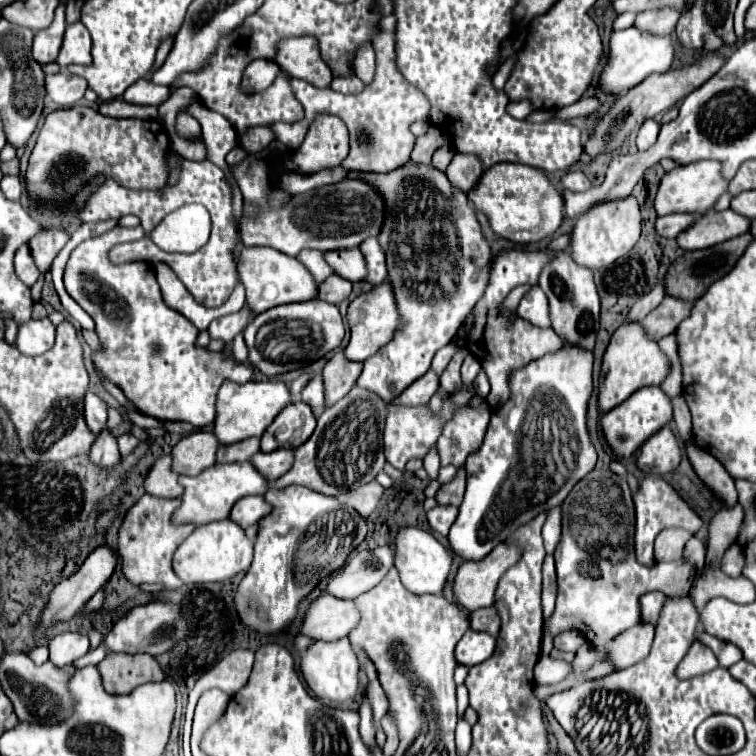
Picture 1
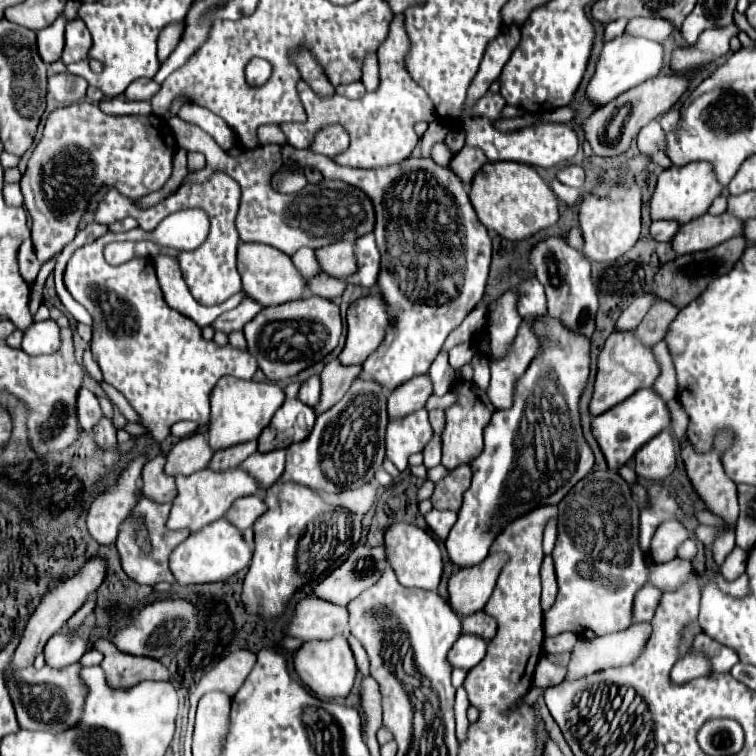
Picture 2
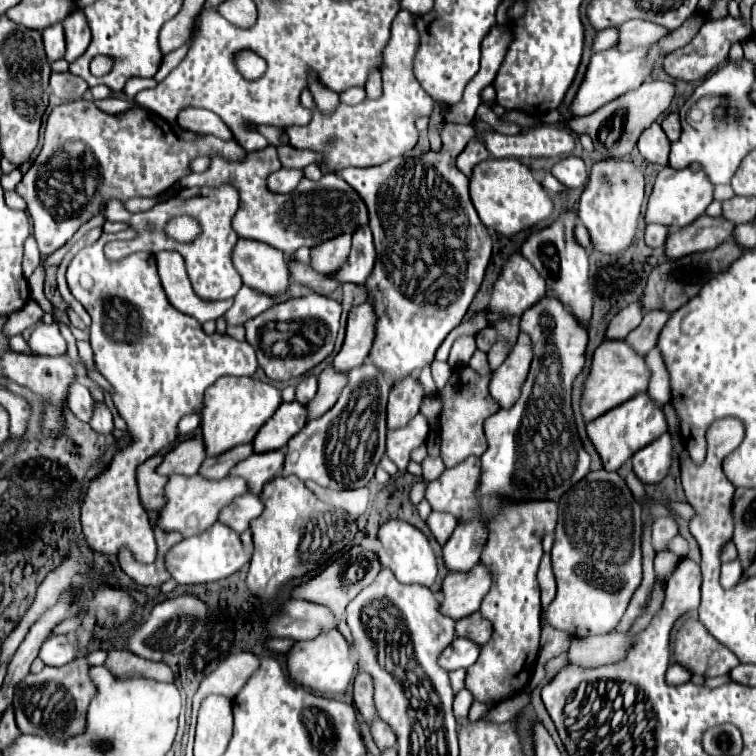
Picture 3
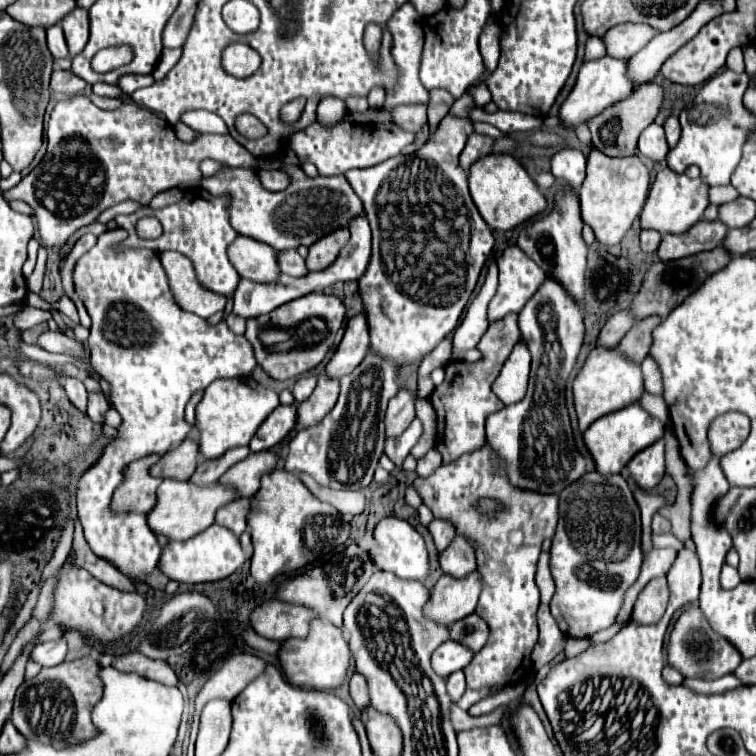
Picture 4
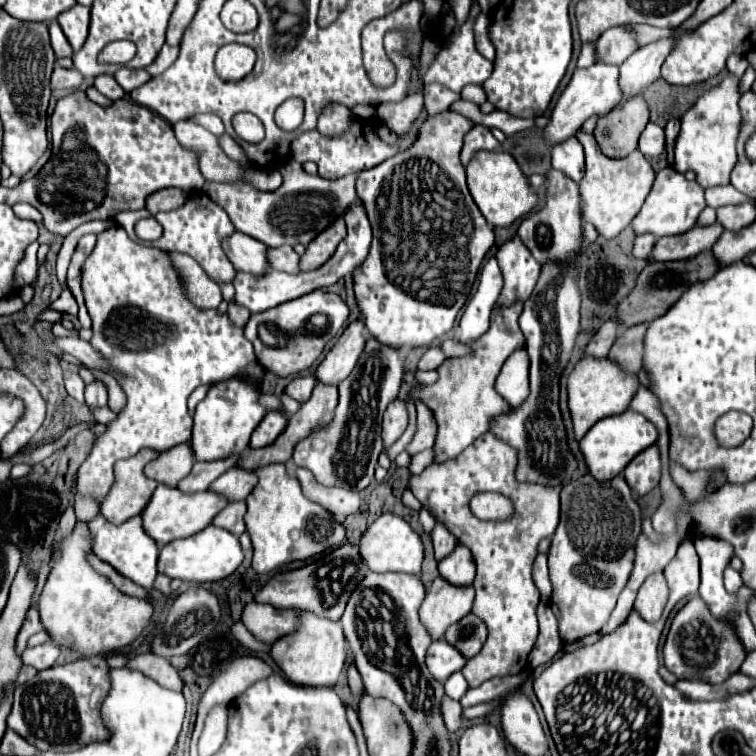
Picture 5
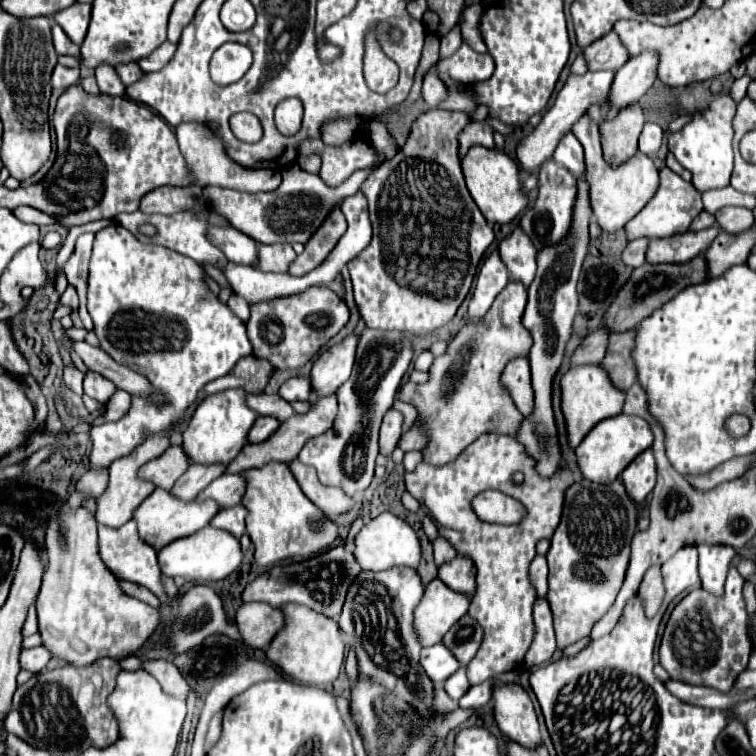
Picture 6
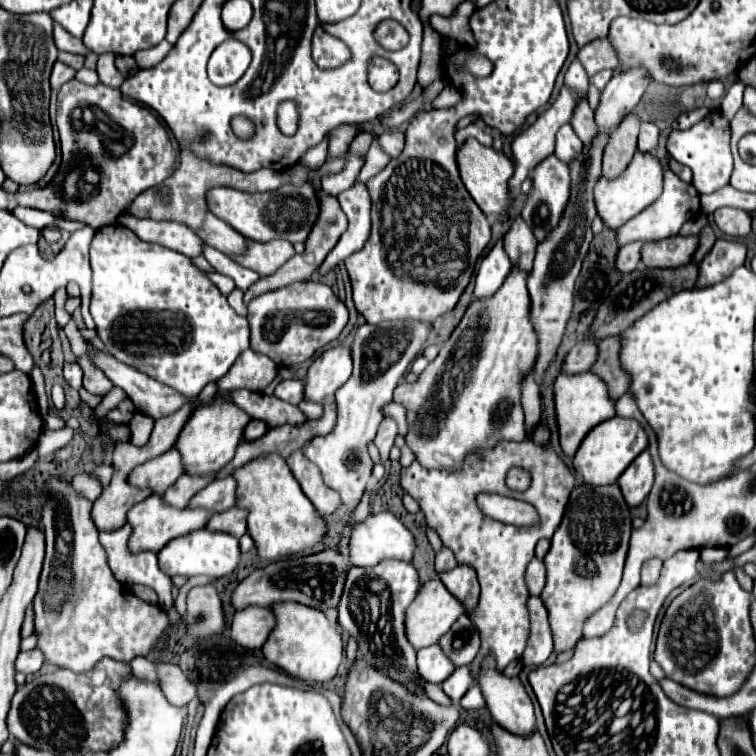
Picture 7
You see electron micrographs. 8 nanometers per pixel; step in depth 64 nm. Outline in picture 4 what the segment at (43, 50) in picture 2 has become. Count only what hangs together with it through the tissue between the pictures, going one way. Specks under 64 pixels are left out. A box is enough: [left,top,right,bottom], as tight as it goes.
[46,24,68,58]

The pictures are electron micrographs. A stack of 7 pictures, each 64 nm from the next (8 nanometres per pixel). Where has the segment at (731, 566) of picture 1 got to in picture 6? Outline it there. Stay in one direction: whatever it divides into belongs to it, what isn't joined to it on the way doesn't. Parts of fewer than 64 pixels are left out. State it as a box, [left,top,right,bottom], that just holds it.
[658,566,752,692]

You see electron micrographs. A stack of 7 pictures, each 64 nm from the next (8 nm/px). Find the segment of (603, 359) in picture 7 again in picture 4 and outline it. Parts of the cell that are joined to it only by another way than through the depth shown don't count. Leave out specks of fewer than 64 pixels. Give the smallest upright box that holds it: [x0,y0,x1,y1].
[616,316,660,364]

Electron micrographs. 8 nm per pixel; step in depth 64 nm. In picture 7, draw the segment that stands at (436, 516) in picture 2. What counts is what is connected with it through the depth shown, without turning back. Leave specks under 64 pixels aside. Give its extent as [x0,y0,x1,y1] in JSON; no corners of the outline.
[436,548,456,574]

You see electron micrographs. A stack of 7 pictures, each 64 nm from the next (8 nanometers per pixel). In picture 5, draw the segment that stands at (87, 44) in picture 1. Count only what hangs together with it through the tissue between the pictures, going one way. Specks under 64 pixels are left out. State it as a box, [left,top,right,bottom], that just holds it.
[58,4,90,52]

